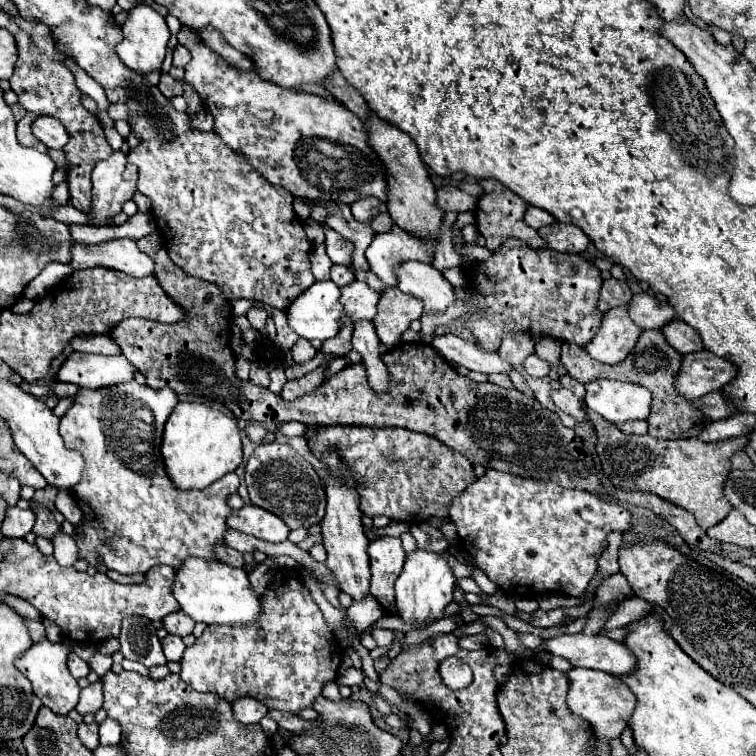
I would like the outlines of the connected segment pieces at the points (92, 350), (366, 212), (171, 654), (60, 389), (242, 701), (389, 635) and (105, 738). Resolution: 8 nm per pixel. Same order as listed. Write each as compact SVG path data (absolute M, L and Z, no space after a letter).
M84 334L80 338L72 338L70 342L74 352L88 352L88 354L104 354L104 356L118 356L120 348L108 334Z
M368 196L368 198L360 198L360 200L352 202L350 210L352 210L352 214L354 214L354 218L356 218L358 222L368 224L368 220L370 220L376 212L380 212L380 210L378 210L378 208L380 208L380 204L382 204L382 202L380 202L378 198Z
M166 636L162 640L162 650L164 650L164 656L166 660L174 660L174 662L180 662L182 660L182 654L184 654L184 642L180 636Z
M54 384L52 386L52 392L56 398L72 398L80 388L78 386L72 386L72 384Z
M238 698L234 704L232 704L232 712L234 712L234 718L240 722L240 724L256 724L262 716L266 716L268 708L254 700L254 698Z
M374 628L372 630L374 640L378 642L378 646L390 646L394 640L394 630L384 630L384 628Z
M106 718L100 724L100 746L116 746L118 742L120 742L120 728L116 726L116 722Z

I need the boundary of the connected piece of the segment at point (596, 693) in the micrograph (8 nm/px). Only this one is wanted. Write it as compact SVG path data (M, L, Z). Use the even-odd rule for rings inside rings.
M572 668L566 672L566 676L570 678L570 688L566 698L568 708L574 714L586 718L592 724L596 736L602 738L604 742L618 738L626 728L626 720L632 716L634 708L634 694L624 686L624 682L620 682L618 678L606 672L588 670L588 668Z

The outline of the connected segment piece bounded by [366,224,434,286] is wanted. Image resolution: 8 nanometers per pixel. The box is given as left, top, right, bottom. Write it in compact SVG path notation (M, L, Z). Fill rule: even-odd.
M396 224L392 230L384 234L376 234L366 250L366 258L370 270L386 284L396 286L394 268L406 260L418 260L432 264L432 250L434 246L416 234L408 234L406 230L398 228Z

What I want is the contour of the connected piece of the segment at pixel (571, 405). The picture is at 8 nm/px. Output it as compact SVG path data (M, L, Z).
M566 388L552 390L552 392L550 392L550 398L552 398L552 402L554 402L560 410L568 412L568 414L574 416L576 420L586 420L586 412L584 412L582 400L576 398L570 390L566 390Z

